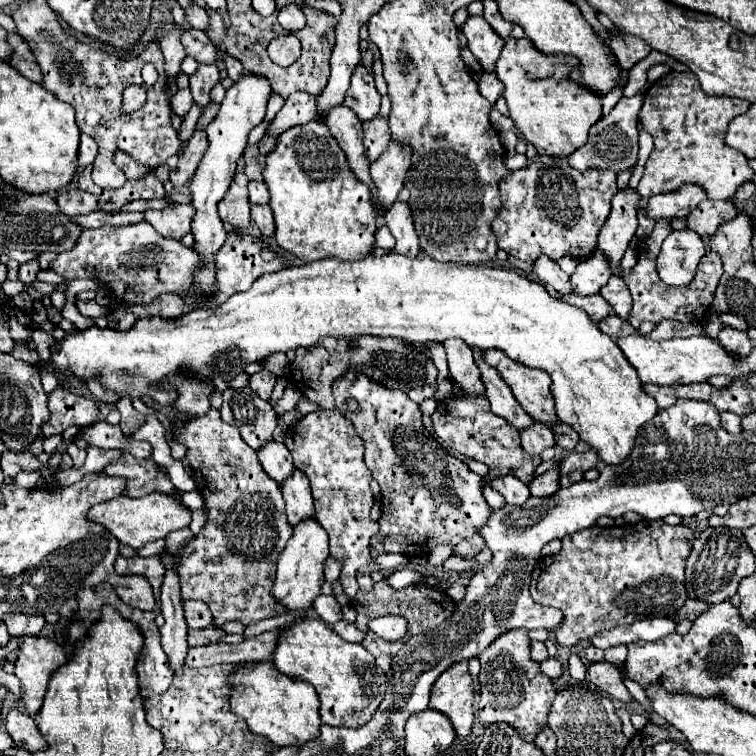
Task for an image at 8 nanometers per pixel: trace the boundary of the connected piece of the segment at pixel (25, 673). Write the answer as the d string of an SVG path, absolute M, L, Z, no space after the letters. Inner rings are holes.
M19 636L13 674L21 680L21 702L33 716L43 704L51 672L65 664L67 654L61 644L47 636Z

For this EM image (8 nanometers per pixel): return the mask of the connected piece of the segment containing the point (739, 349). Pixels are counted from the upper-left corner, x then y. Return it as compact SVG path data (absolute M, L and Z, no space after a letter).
M723 326L717 340L721 340L721 344L725 344L725 348L729 348L731 352L737 352L741 356L745 356L745 352L751 350L751 340L745 330Z

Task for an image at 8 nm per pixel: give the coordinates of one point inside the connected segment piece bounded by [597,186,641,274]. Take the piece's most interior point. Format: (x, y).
(622, 222)

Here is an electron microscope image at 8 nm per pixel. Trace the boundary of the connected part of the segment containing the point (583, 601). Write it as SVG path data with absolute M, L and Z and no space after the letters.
M643 520L637 524L605 528L593 526L585 532L565 536L561 542L563 548L557 554L537 560L531 576L531 596L539 604L563 610L565 618L555 630L555 640L563 646L574 646L587 636L595 636L635 620L673 616L687 600L685 562L693 548L693 530L687 526L669 526L663 520Z

